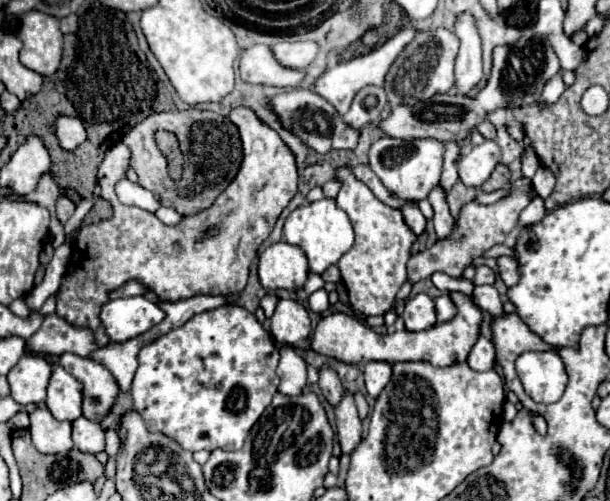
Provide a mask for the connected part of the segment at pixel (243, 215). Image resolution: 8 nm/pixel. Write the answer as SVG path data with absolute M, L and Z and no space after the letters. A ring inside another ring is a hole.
M239 106L231 110L229 114L231 122L239 128L241 140L243 140L243 150L245 158L241 164L241 170L237 178L223 190L223 194L213 202L213 206L201 214L195 216L185 216L181 224L177 226L165 226L155 214L149 214L147 210L135 208L121 204L115 192L117 182L125 178L125 172L129 170L129 160L131 160L131 150L123 142L113 144L99 166L99 186L101 186L101 196L113 206L113 216L109 220L101 220L97 224L81 226L75 252L71 256L69 270L63 278L61 290L59 290L59 300L57 300L57 314L65 318L67 322L75 326L89 326L97 338L99 346L107 346L111 340L105 334L105 326L101 322L101 308L105 300L109 298L109 292L135 280L143 284L149 292L153 292L161 302L179 302L187 300L199 294L223 294L227 296L229 302L235 300L235 296L245 288L247 278L249 278L249 266L257 256L257 248L269 238L279 214L283 208L289 204L289 200L297 192L297 164L295 156L289 150L289 146L281 140L281 136L267 126L251 108Z

